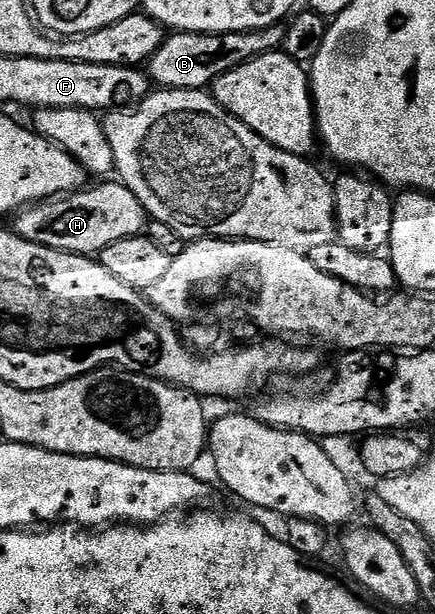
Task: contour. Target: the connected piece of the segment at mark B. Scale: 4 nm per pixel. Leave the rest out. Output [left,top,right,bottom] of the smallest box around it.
[149,25,284,91]

